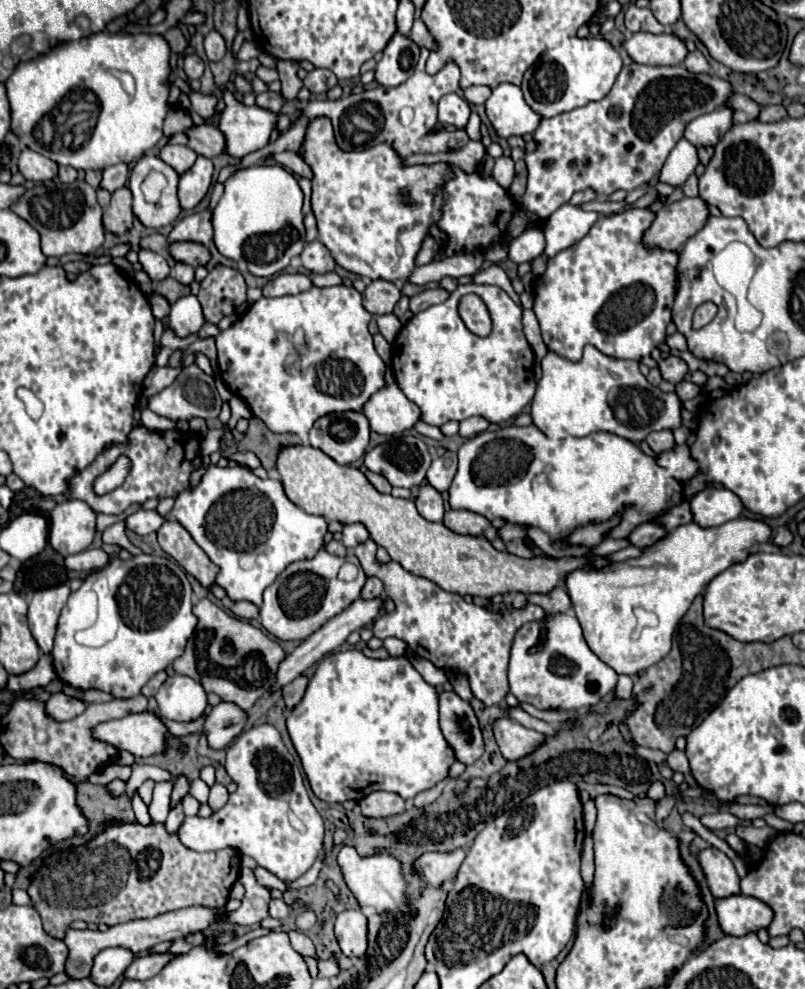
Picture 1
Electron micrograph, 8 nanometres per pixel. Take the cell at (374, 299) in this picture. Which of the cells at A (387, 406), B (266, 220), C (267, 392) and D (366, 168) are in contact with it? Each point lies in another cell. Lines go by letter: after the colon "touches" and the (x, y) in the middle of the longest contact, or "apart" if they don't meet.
A: apart
B: apart
C: touches (365, 307)
D: touches (385, 279)

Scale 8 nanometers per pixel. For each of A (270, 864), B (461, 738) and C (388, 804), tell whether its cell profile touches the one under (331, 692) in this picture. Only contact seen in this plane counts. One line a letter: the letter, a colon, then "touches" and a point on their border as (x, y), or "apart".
A: touches (301, 769)
B: touches (439, 725)
C: touches (385, 790)

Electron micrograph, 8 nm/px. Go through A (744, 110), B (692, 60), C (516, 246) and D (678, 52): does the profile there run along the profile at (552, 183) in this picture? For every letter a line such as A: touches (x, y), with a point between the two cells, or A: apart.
A: touches (728, 96)
B: touches (694, 72)
C: touches (518, 235)
D: touches (657, 65)

